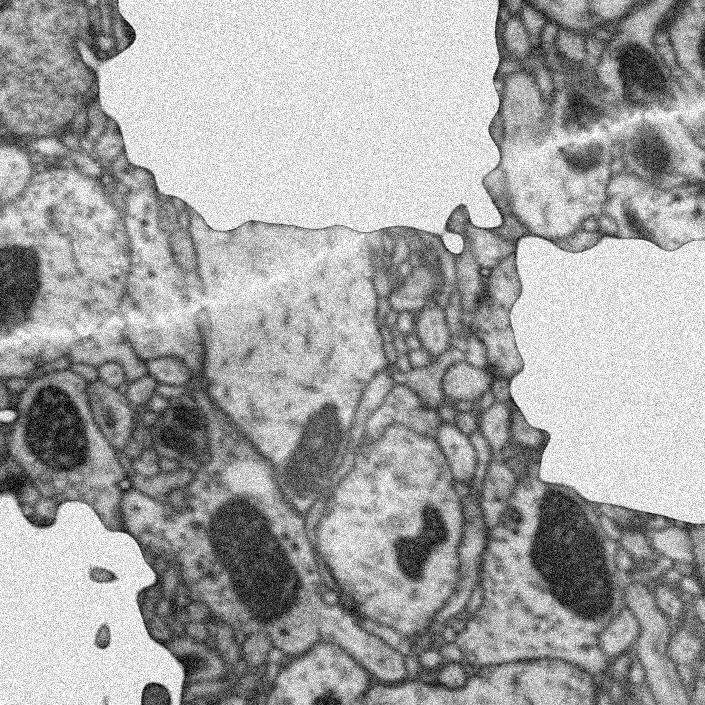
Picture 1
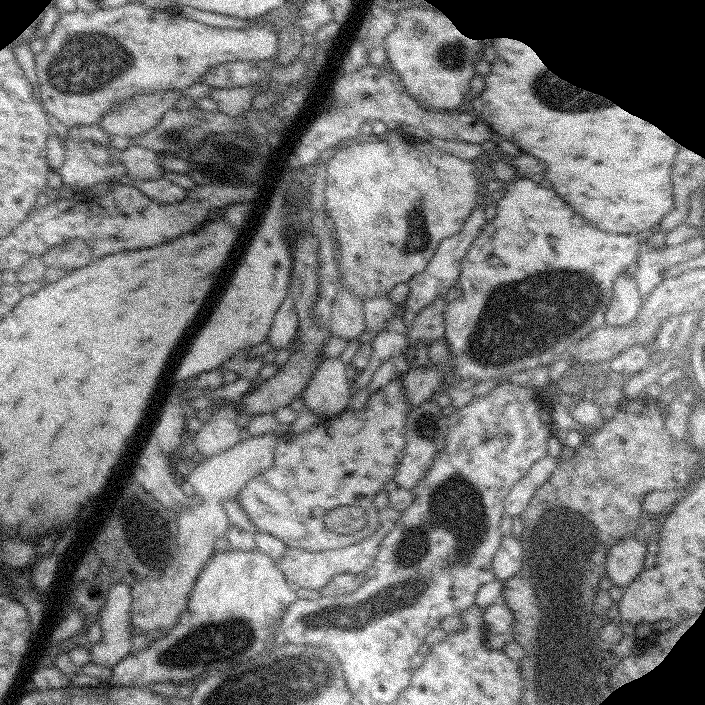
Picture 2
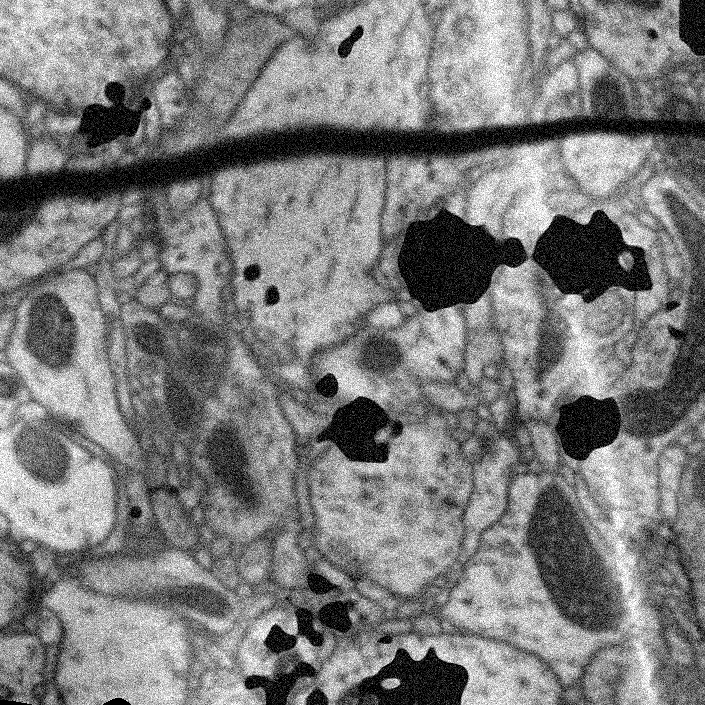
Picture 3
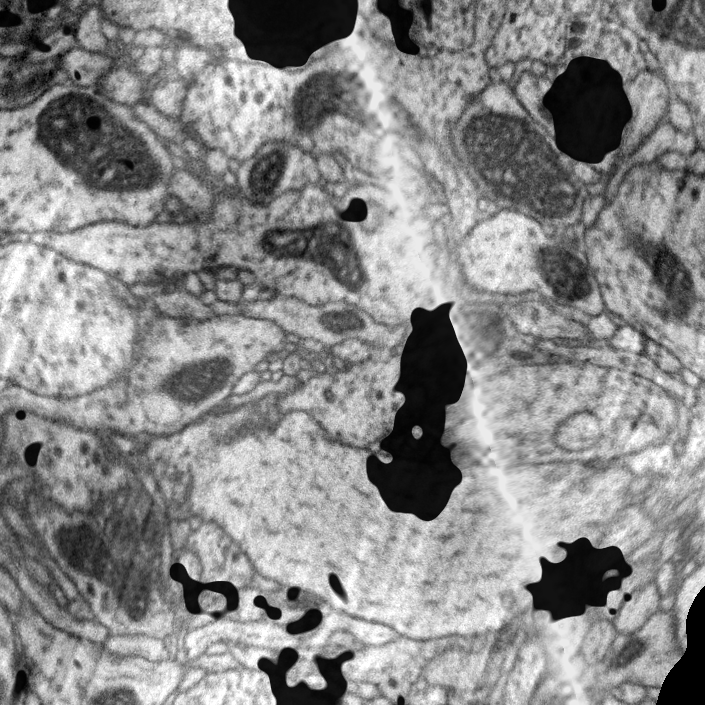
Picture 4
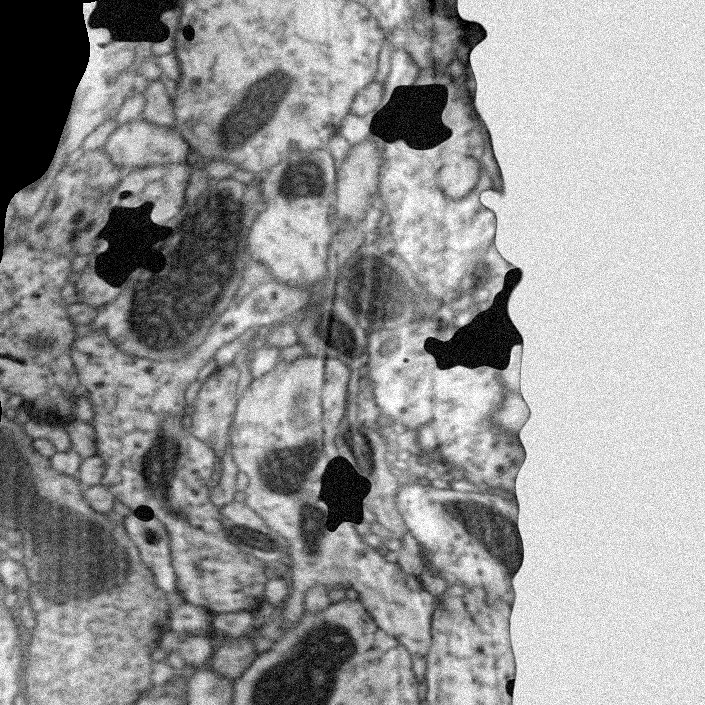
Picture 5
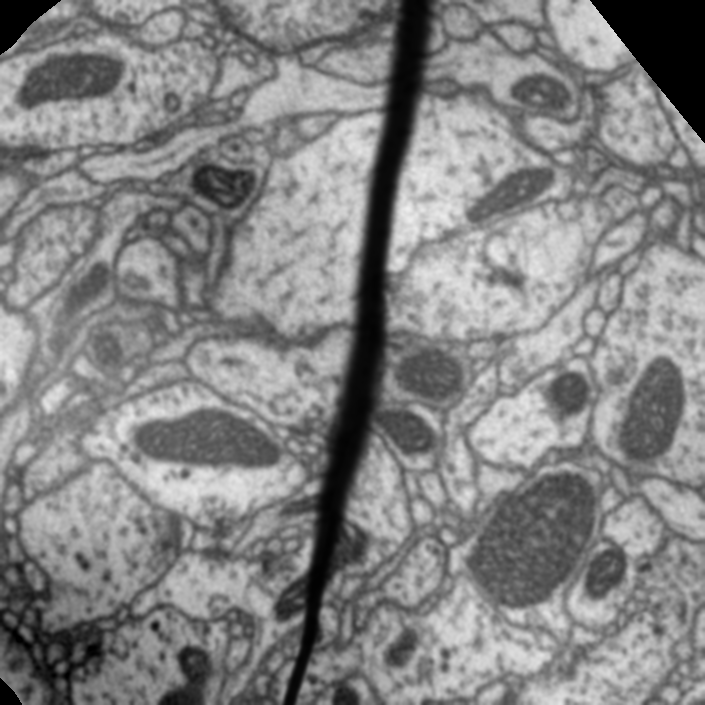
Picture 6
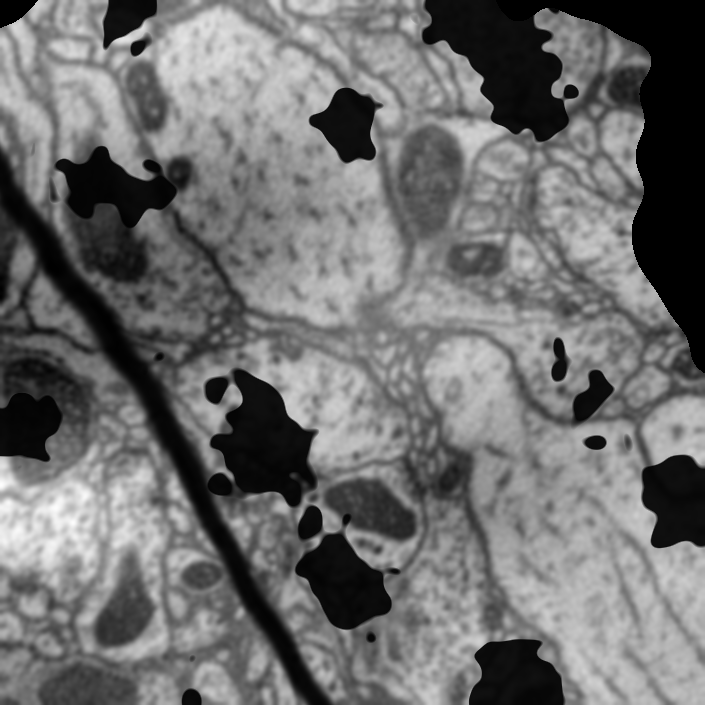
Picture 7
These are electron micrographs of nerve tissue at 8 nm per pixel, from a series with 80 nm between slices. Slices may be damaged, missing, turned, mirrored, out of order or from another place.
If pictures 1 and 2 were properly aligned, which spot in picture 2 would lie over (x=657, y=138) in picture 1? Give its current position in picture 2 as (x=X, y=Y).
(x=288, y=691)

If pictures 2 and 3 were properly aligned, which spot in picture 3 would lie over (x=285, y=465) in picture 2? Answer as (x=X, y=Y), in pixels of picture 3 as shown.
(x=508, y=274)

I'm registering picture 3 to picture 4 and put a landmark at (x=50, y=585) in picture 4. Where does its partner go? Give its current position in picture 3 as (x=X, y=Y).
(x=148, y=427)

